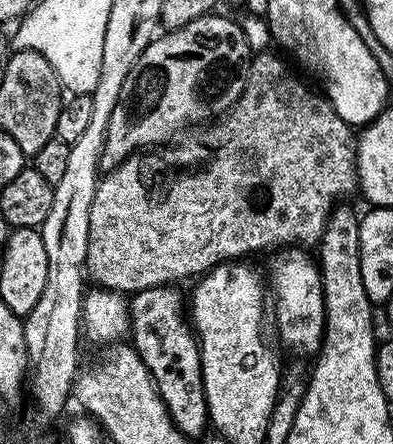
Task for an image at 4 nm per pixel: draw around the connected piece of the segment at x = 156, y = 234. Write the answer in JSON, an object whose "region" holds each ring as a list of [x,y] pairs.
{"region":[[[274,51],[259,52],[251,60],[250,74],[246,76],[246,86],[240,99],[230,112],[210,121],[199,124],[189,131],[183,132],[177,139],[157,147],[143,148],[124,159],[121,168],[126,170],[107,172],[96,187],[96,195],[92,195],[92,215],[88,231],[88,251],[86,252],[85,276],[94,280],[95,286],[103,289],[113,289],[116,293],[133,295],[161,285],[170,285],[182,281],[185,277],[191,279],[211,270],[216,265],[242,259],[245,253],[258,253],[261,249],[281,250],[283,247],[314,247],[322,239],[322,232],[330,218],[330,211],[335,205],[345,202],[346,197],[356,193],[358,189],[358,164],[356,151],[358,143],[355,130],[331,107],[321,92],[309,89]]]}

